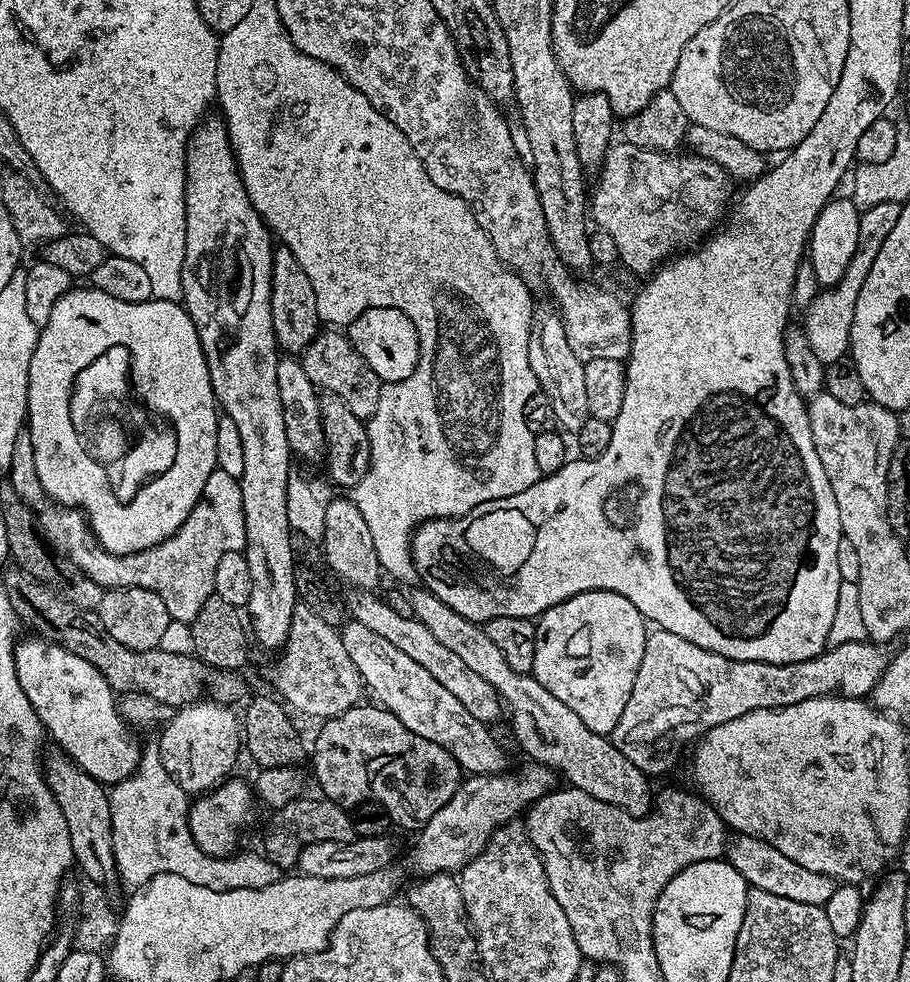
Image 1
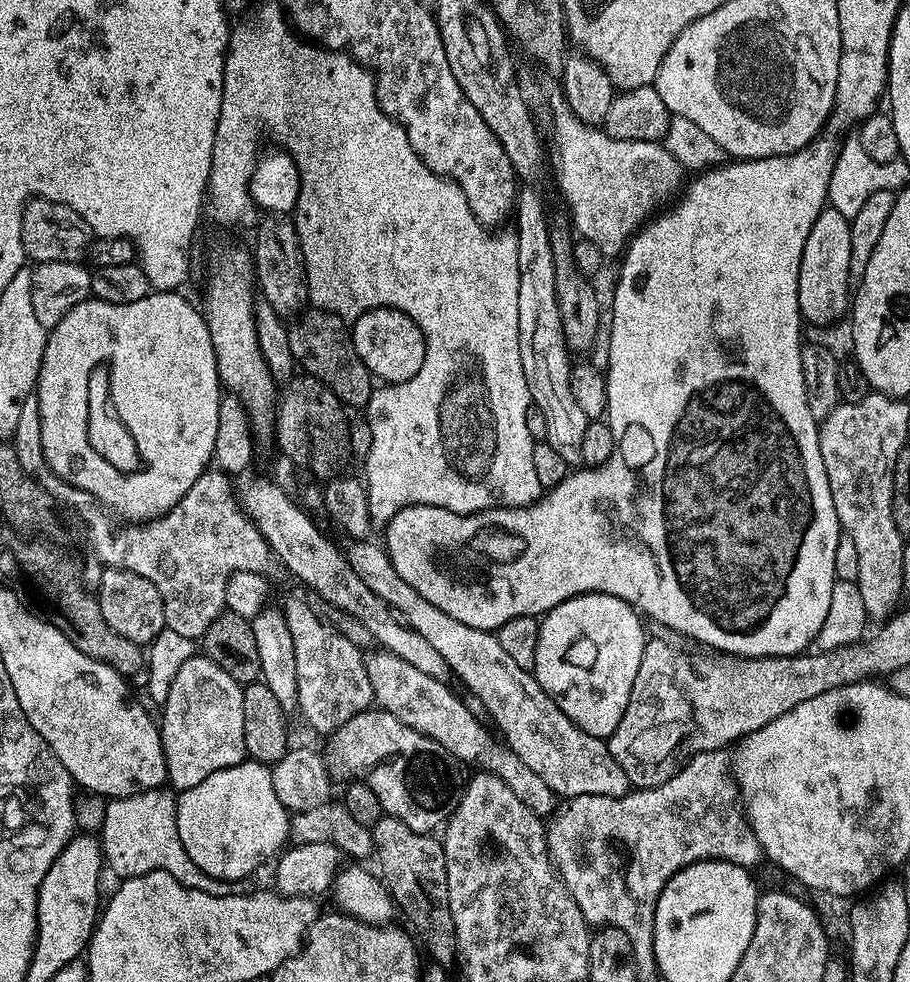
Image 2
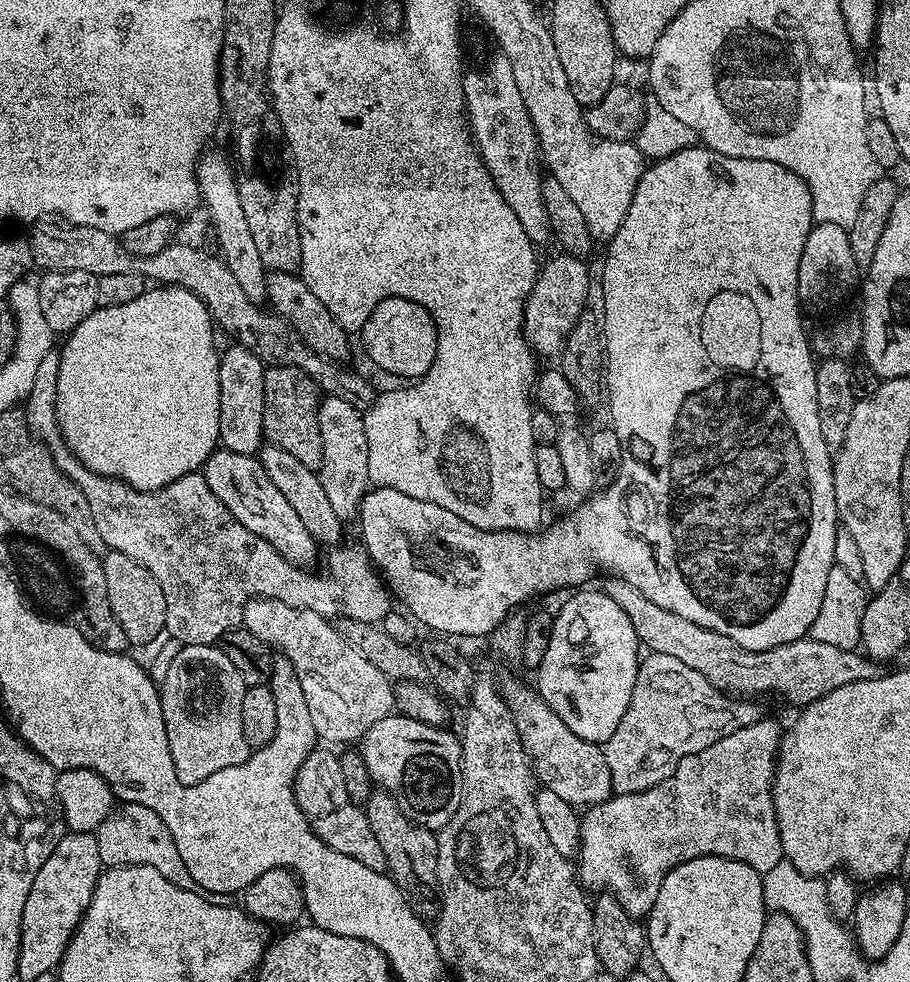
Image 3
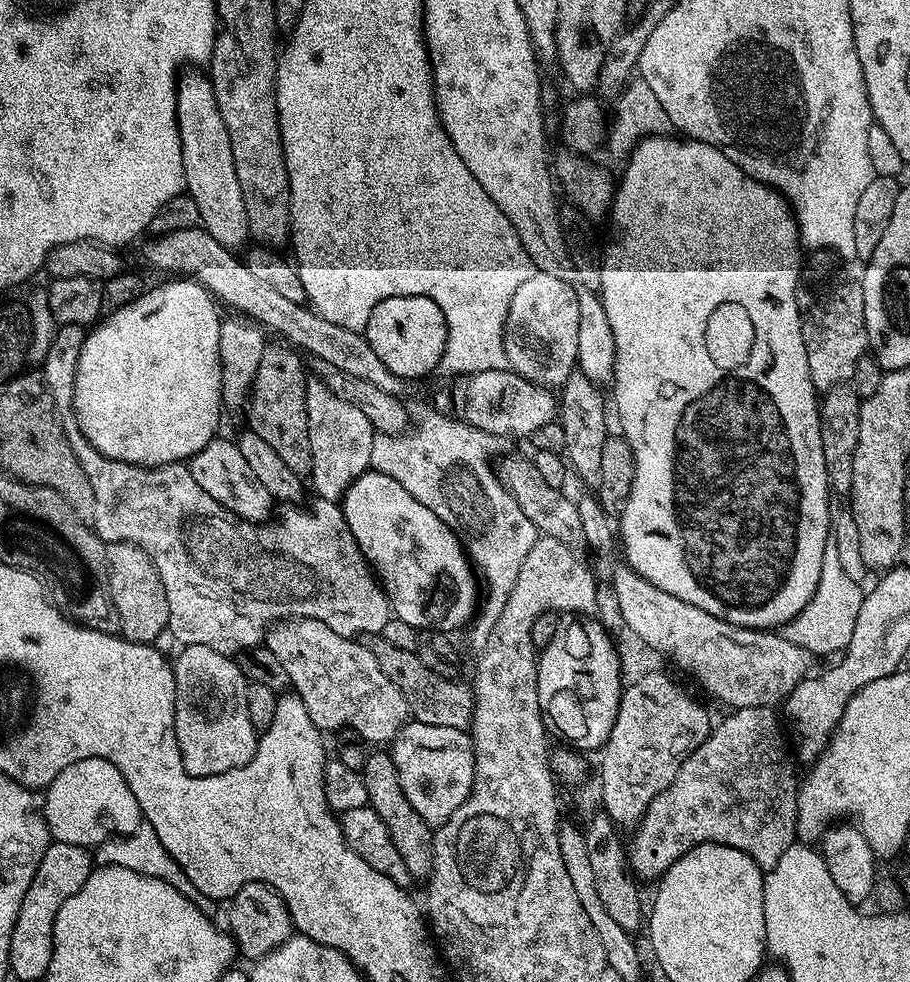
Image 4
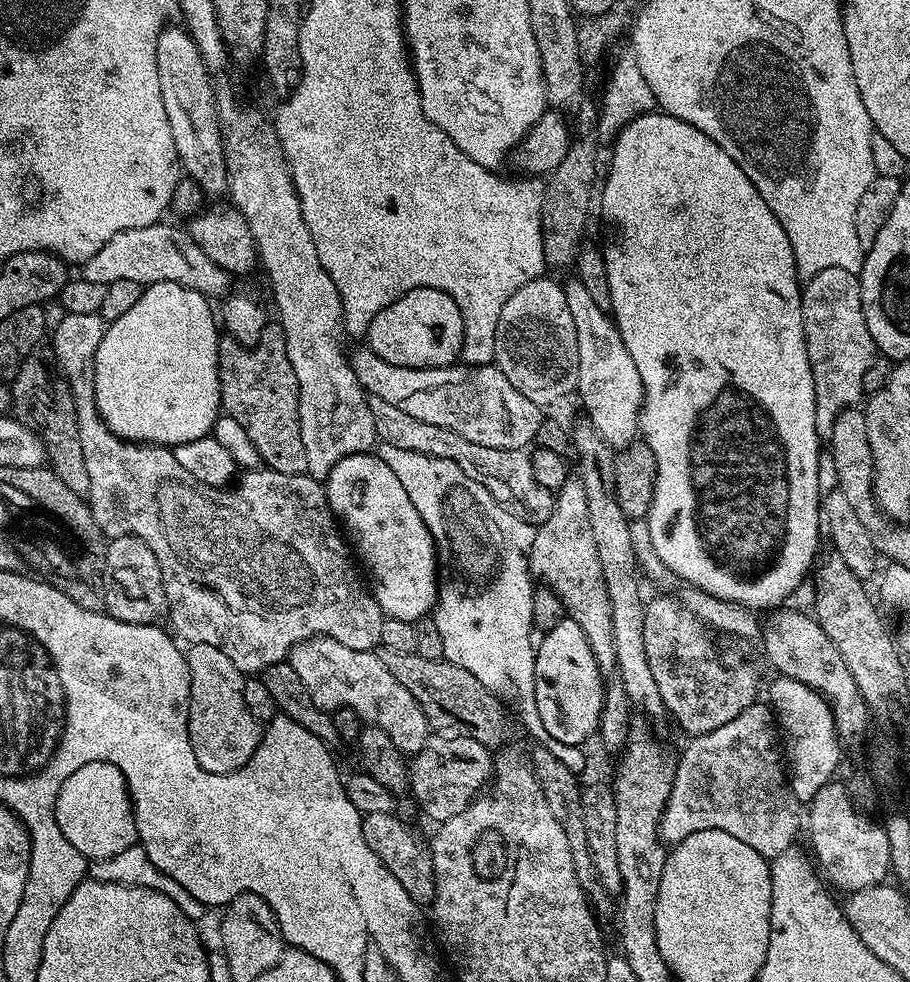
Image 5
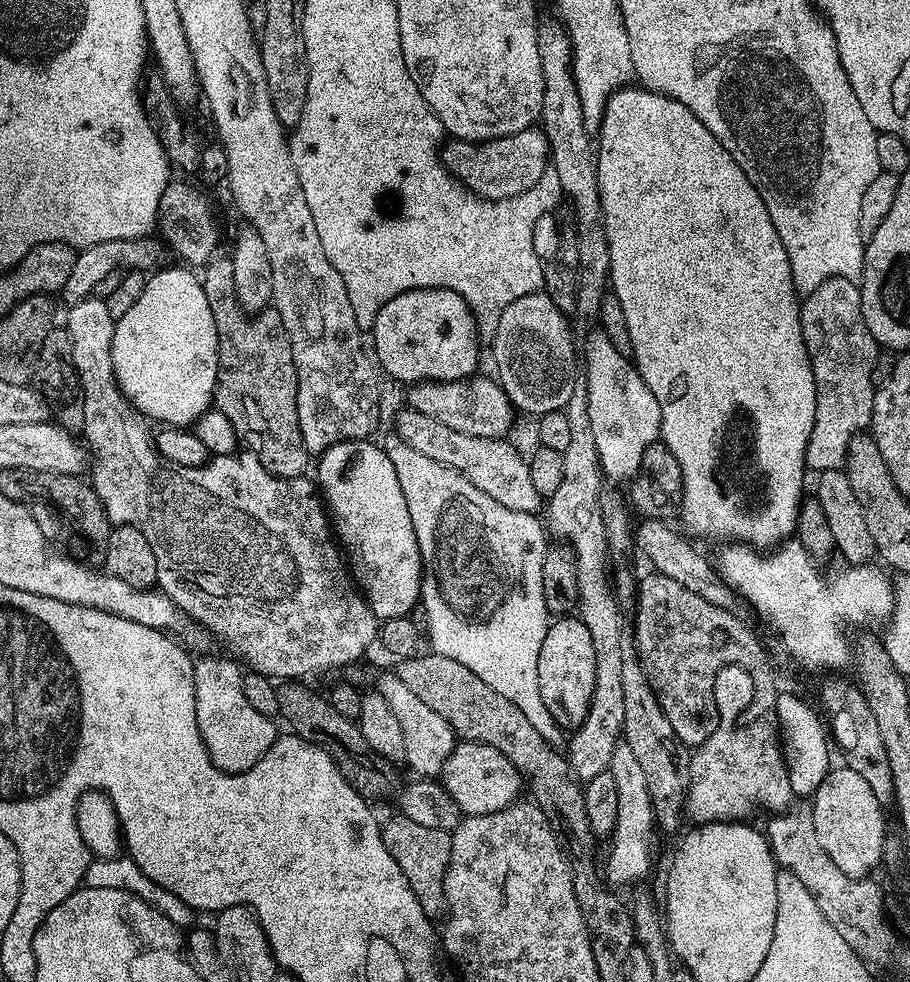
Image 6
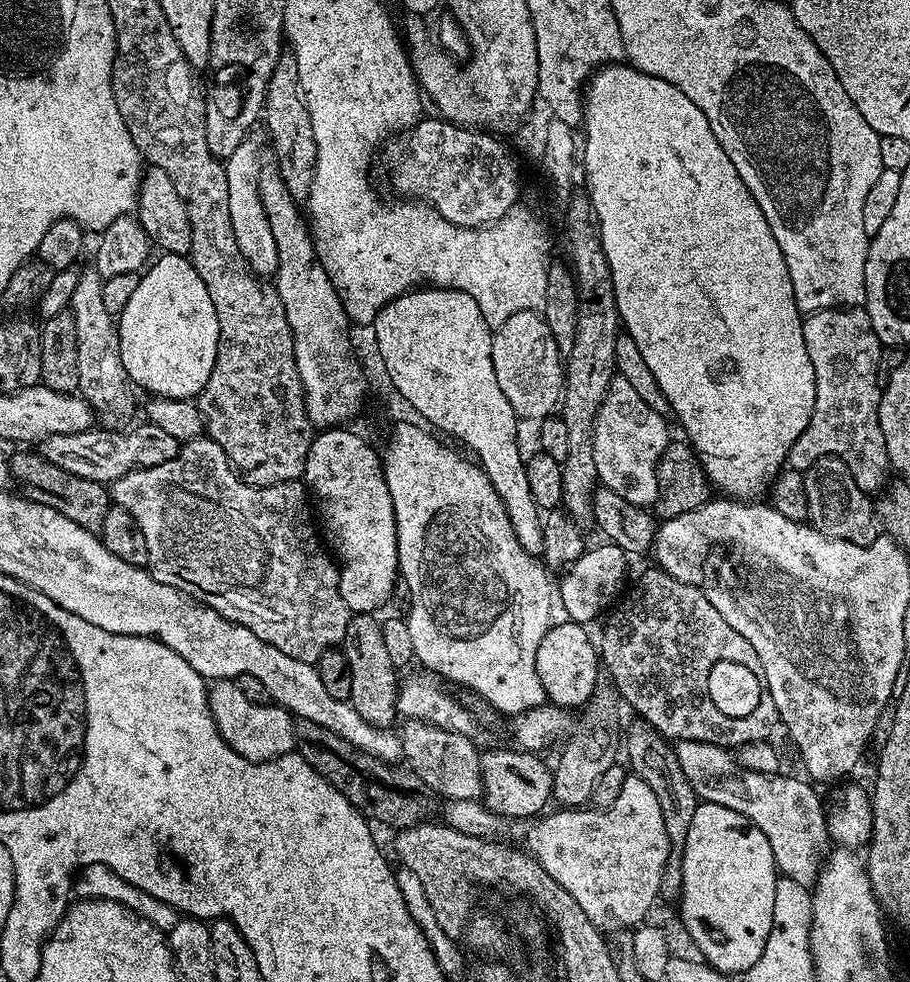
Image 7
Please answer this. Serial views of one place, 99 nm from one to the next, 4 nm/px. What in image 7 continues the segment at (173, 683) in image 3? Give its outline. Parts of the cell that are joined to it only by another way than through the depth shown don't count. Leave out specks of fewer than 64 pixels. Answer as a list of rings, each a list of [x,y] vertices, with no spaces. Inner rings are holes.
[[[235,680],[215,681],[208,689],[210,714],[218,726],[218,734],[242,758],[255,764],[265,764],[279,756],[289,755],[297,747],[296,724],[292,713],[274,703],[255,704],[242,694]]]

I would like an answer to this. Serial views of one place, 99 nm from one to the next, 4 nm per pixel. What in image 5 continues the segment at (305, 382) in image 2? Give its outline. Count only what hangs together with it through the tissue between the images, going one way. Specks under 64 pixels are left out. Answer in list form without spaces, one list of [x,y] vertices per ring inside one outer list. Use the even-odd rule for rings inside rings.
[[[270,322],[262,330],[255,346],[248,347],[236,343],[231,338],[220,341],[220,403],[223,411],[236,419],[246,434],[250,434],[250,442],[258,450],[261,461],[267,467],[282,474],[299,476],[307,473],[306,450],[302,450],[302,430],[298,418],[298,378],[294,374],[294,366],[290,366],[290,354],[286,350],[286,338],[279,323]]]

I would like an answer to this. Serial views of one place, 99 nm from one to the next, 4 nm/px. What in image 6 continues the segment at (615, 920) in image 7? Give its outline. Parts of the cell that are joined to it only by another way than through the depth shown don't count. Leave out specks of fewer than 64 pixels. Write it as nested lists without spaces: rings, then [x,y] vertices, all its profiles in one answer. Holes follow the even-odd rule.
[[[623,740],[616,743],[608,770],[616,776],[618,782],[618,820],[607,841],[608,861],[602,864],[602,868],[603,871],[604,868],[608,871],[606,880],[609,885],[632,884],[635,880],[642,879],[652,864],[652,852],[648,849],[648,835],[651,834],[652,828],[654,832],[652,799],[646,786],[646,773],[638,763],[638,758],[634,758],[634,750],[630,750],[628,743]]]

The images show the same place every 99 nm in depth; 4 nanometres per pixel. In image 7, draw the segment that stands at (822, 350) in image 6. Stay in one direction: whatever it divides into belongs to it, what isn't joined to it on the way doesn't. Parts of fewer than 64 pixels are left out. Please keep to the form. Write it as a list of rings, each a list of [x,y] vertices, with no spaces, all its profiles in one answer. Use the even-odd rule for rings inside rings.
[[[860,306],[810,312],[803,317],[803,322],[806,354],[810,354],[810,366],[814,366],[816,393],[812,417],[790,450],[787,467],[803,473],[814,466],[818,458],[837,456],[846,462],[862,491],[879,493],[889,483],[890,465],[886,438],[882,438],[882,426],[878,422],[882,391],[882,345],[878,334],[874,334],[868,313]]]

